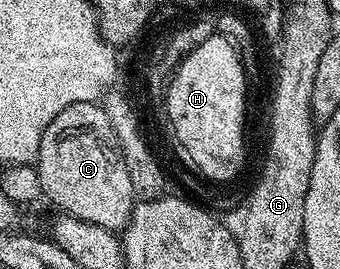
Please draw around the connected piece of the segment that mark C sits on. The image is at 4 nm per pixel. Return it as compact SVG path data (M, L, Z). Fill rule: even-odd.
M74 102L74 106L66 106L66 110L62 110L62 114L58 114L50 126L46 126L34 167L41 180L43 199L48 199L54 207L60 208L56 210L63 215L82 218L82 222L92 222L94 226L113 230L122 230L128 225L137 195L130 186L130 174L126 170L126 162L120 153L108 115L99 103Z

